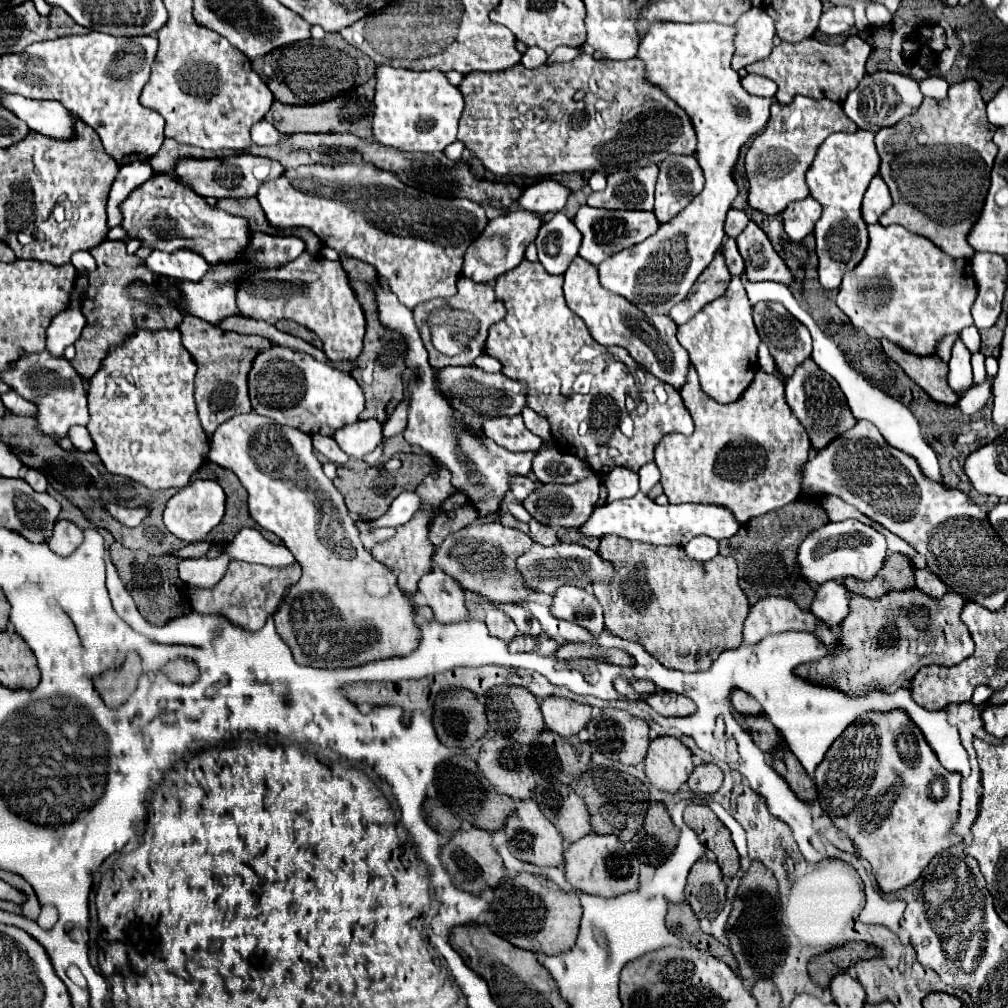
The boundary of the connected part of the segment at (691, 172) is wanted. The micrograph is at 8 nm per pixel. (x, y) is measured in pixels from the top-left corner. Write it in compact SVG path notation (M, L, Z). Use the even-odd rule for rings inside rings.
M667 156L659 164L655 216L661 224L681 212L703 190L703 174L695 156Z

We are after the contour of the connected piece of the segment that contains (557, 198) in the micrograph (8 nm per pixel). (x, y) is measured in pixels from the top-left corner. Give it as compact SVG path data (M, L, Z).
M541 180L541 184L533 184L529 186L517 200L517 206L521 210L533 212L537 216L545 216L547 212L559 212L563 210L567 196L571 192L555 182L555 180Z

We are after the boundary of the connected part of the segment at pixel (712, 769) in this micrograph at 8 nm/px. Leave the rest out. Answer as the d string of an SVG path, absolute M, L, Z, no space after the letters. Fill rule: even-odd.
M701 764L695 766L695 770L689 774L687 786L691 792L717 792L717 788L723 782L723 772L715 764Z

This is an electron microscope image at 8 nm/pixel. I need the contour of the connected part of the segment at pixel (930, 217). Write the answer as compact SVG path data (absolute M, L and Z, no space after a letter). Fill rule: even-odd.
M965 80L949 86L949 98L945 100L925 98L917 114L901 120L891 128L881 128L875 134L877 152L881 156L879 174L889 186L893 206L879 218L879 224L901 224L909 232L929 238L945 254L971 260L975 252L973 248L969 248L967 236L969 228L973 228L973 224L977 222L977 216L981 216L981 208L989 192L989 172L997 156L997 146L993 144L995 130L997 128L987 120L985 102L979 94L979 84L975 80Z

